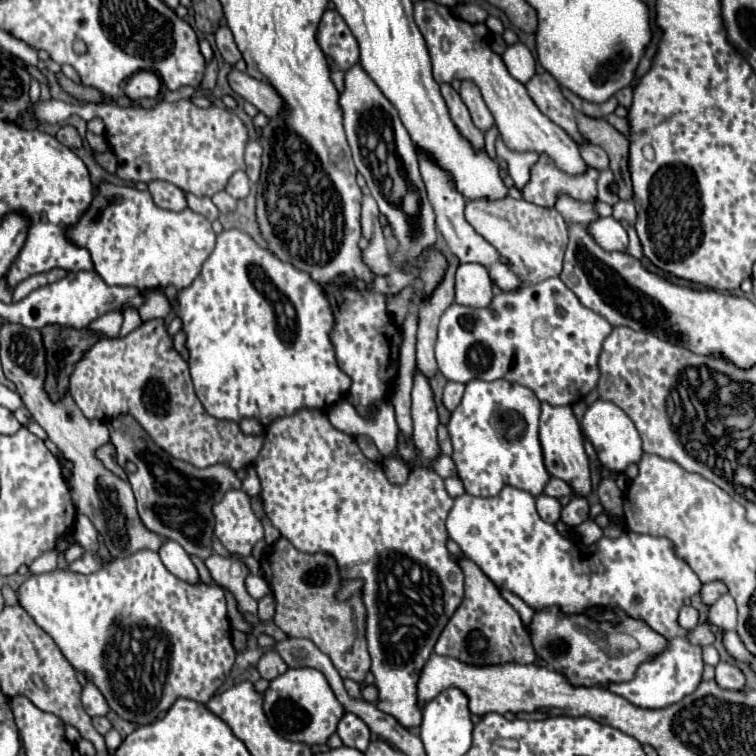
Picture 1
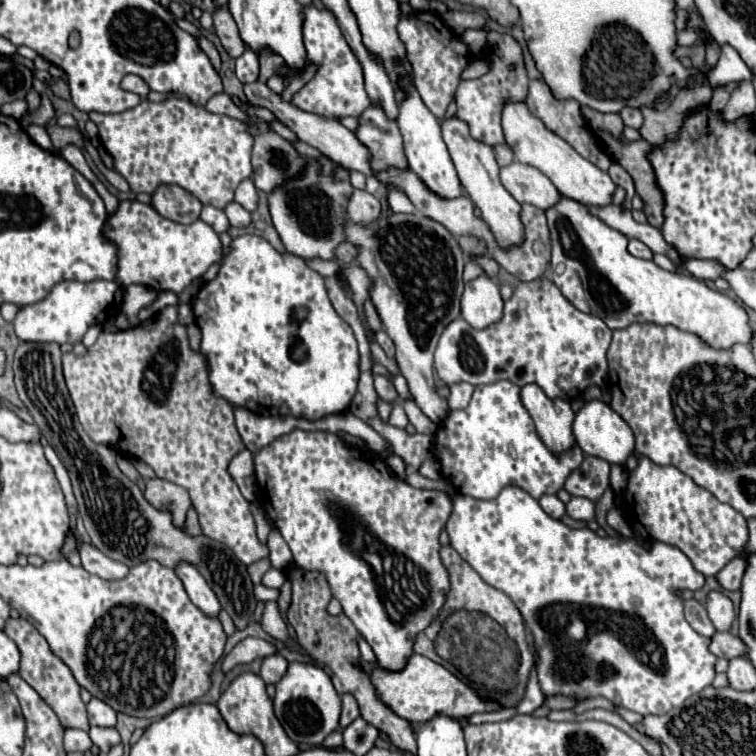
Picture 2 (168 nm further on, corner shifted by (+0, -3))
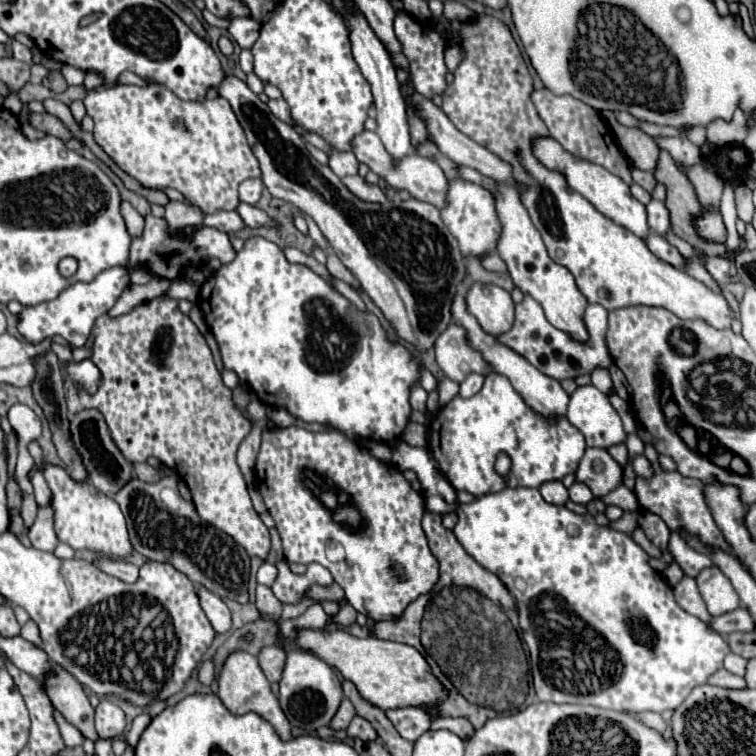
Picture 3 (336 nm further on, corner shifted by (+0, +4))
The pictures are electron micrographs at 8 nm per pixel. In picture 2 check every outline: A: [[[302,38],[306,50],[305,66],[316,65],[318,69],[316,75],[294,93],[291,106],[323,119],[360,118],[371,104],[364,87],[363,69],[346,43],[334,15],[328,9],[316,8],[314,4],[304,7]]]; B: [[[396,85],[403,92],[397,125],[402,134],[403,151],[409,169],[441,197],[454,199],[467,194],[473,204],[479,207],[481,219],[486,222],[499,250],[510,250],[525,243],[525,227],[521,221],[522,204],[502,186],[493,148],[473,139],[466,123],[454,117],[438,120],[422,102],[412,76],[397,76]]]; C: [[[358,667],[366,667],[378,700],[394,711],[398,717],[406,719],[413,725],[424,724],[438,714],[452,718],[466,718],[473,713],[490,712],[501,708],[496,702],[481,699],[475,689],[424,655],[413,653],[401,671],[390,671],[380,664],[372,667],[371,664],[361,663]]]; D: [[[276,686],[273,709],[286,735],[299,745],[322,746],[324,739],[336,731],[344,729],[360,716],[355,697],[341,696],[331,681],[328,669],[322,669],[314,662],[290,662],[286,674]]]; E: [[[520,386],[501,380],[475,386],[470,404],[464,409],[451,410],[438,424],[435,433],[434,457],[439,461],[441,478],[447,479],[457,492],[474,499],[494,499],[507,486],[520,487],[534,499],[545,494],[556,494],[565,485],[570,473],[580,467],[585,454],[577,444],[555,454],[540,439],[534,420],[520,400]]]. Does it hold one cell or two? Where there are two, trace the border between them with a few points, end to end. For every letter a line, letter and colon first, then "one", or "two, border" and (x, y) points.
A: one
B: two, border (440, 120), (441, 137), (447, 147), (448, 154), (453, 162), (464, 192)
C: one
D: two, border (341, 696), (340, 716), (338, 719), (339, 727)
E: one

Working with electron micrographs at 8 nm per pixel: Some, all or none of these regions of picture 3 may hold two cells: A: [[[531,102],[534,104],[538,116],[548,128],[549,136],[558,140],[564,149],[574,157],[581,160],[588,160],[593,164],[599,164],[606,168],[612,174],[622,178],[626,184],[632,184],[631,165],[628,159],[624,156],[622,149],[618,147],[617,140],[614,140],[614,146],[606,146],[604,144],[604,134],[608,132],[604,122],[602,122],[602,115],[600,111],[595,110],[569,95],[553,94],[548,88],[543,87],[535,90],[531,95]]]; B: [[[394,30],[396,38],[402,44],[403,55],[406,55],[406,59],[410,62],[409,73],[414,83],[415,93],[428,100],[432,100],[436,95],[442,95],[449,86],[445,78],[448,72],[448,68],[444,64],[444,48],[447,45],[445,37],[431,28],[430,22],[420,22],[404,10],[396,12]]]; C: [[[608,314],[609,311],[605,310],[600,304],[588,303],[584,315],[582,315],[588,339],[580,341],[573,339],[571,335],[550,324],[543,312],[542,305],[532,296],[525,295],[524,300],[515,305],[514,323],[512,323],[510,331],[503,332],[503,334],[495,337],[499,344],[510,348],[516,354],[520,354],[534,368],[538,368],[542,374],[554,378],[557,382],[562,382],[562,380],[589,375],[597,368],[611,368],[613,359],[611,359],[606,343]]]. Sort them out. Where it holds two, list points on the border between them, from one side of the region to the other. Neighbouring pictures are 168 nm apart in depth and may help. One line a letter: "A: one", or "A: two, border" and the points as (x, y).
A: one
B: one
C: one

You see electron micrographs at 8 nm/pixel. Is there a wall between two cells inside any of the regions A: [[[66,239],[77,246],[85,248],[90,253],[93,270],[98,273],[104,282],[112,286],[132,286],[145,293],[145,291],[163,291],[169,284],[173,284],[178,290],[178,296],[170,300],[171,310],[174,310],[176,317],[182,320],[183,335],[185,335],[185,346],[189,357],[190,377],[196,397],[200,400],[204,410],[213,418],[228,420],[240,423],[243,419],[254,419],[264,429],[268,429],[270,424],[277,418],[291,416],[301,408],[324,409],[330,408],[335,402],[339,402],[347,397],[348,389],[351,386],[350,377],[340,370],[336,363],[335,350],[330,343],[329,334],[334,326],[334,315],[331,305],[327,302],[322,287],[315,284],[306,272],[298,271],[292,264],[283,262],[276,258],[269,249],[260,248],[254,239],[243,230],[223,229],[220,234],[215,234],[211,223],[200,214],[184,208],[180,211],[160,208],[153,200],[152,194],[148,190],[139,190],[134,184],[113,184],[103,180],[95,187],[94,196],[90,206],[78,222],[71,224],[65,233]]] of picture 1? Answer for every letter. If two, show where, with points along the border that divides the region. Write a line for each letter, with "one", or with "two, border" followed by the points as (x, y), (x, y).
A: two, border (217, 235), (214, 247), (203, 262), (197, 275), (188, 285), (178, 289)

